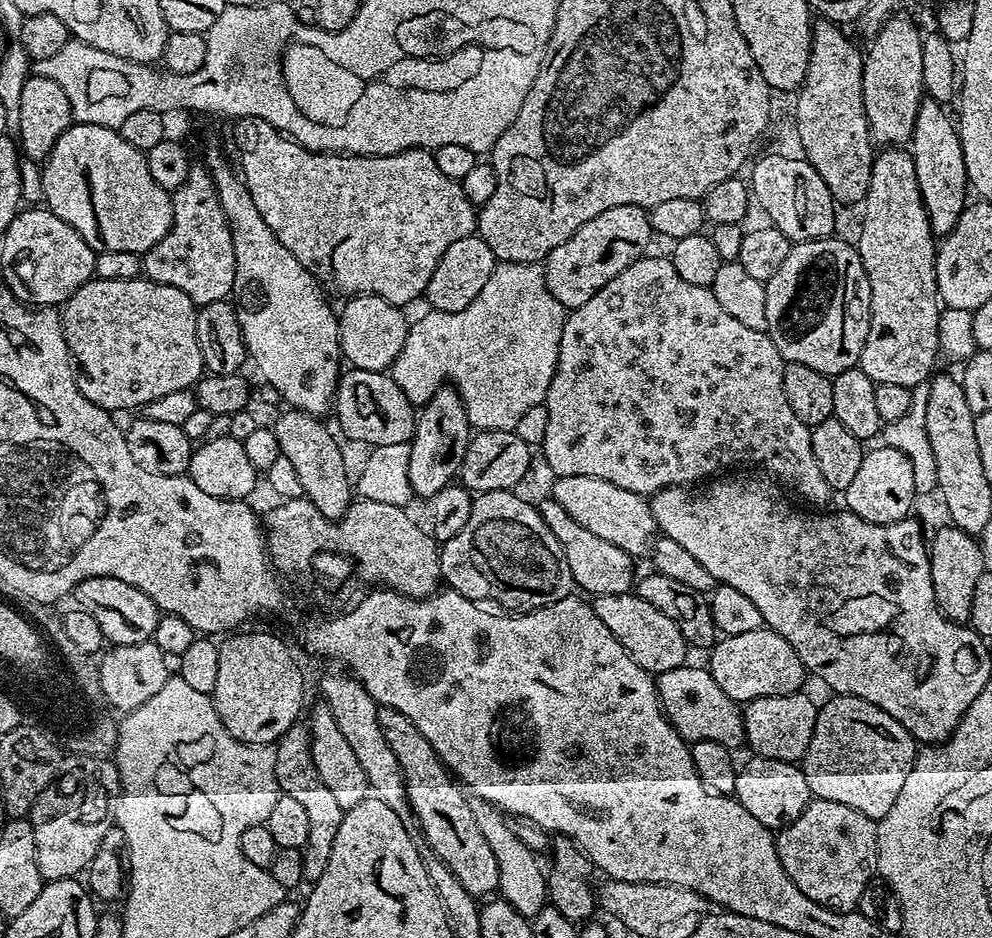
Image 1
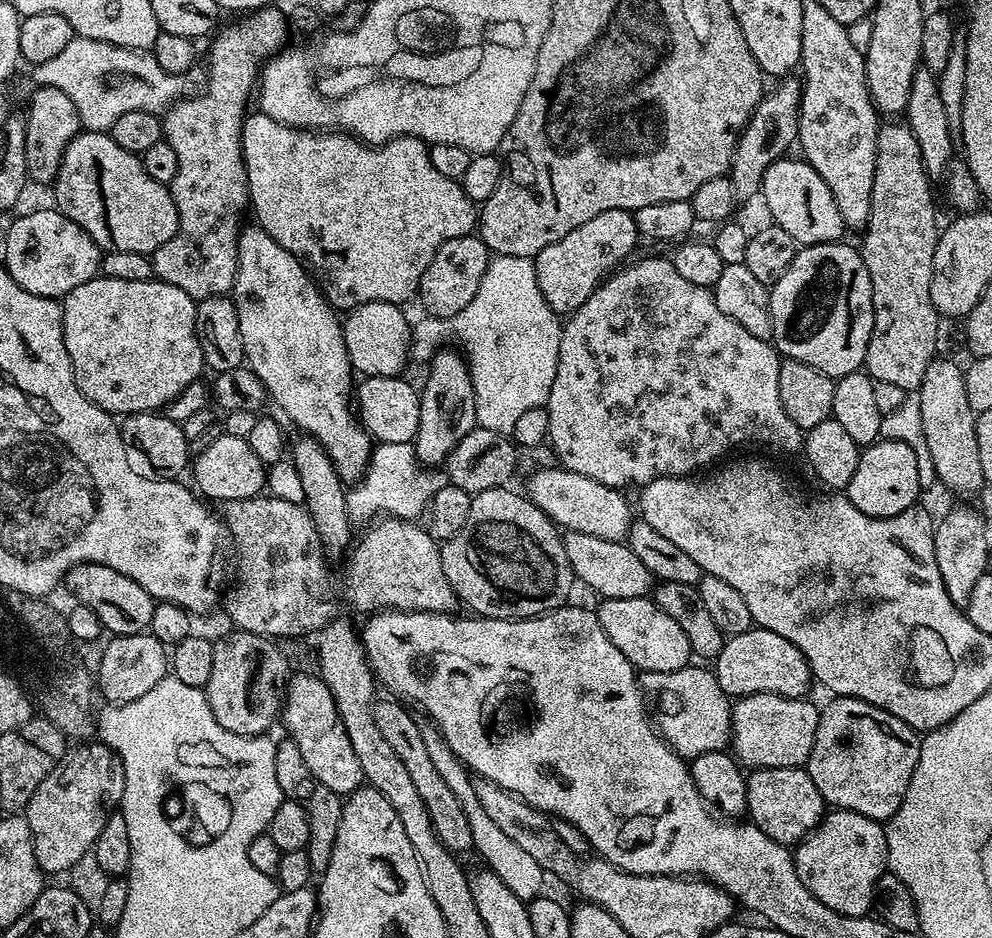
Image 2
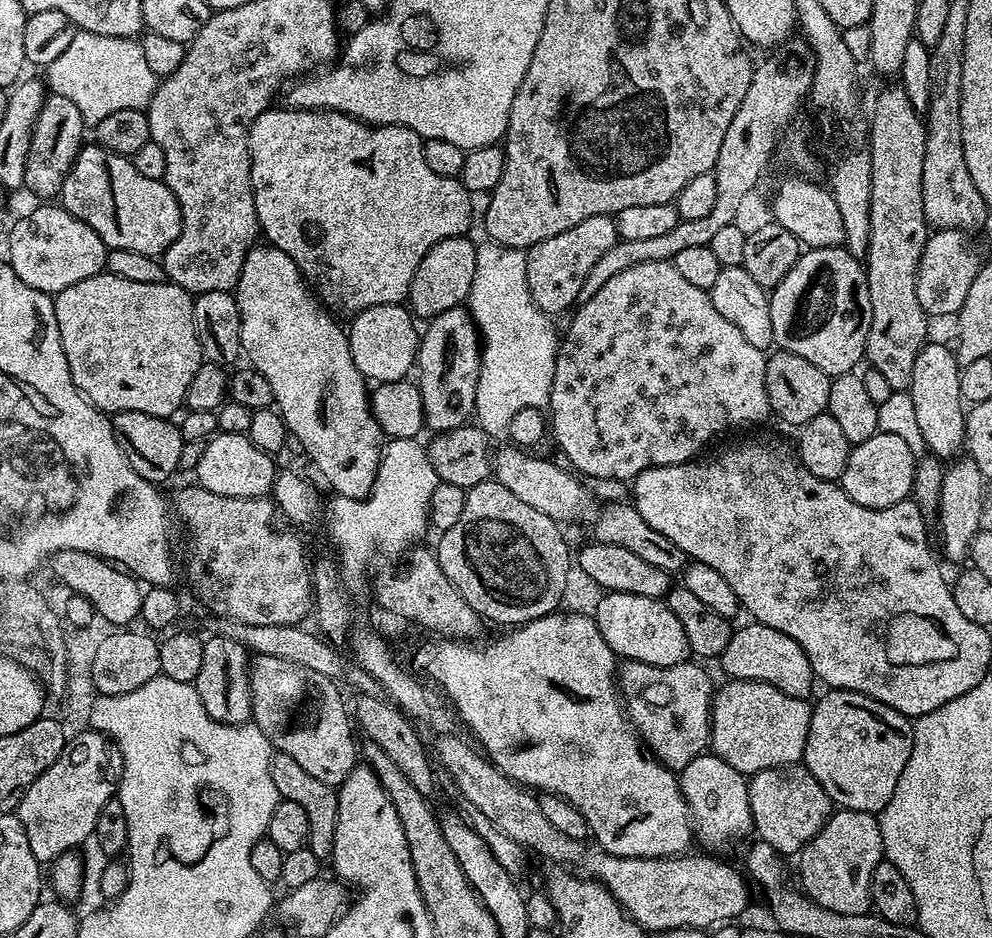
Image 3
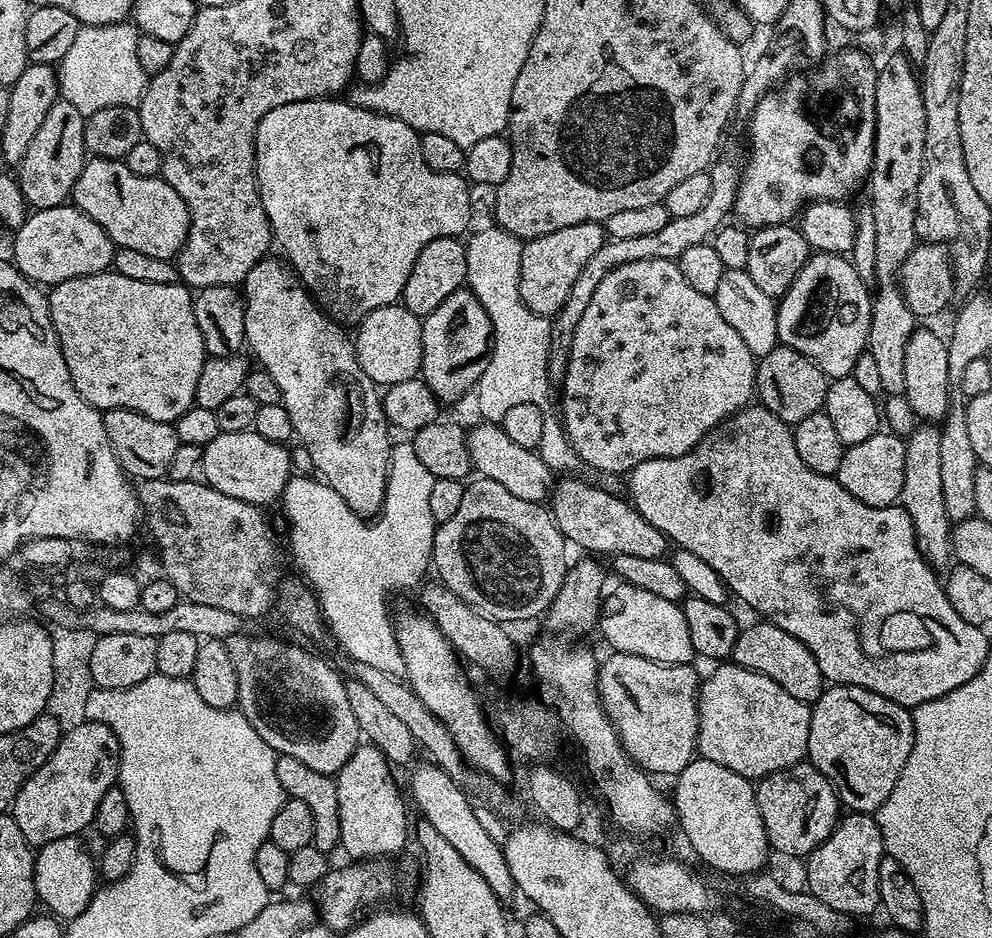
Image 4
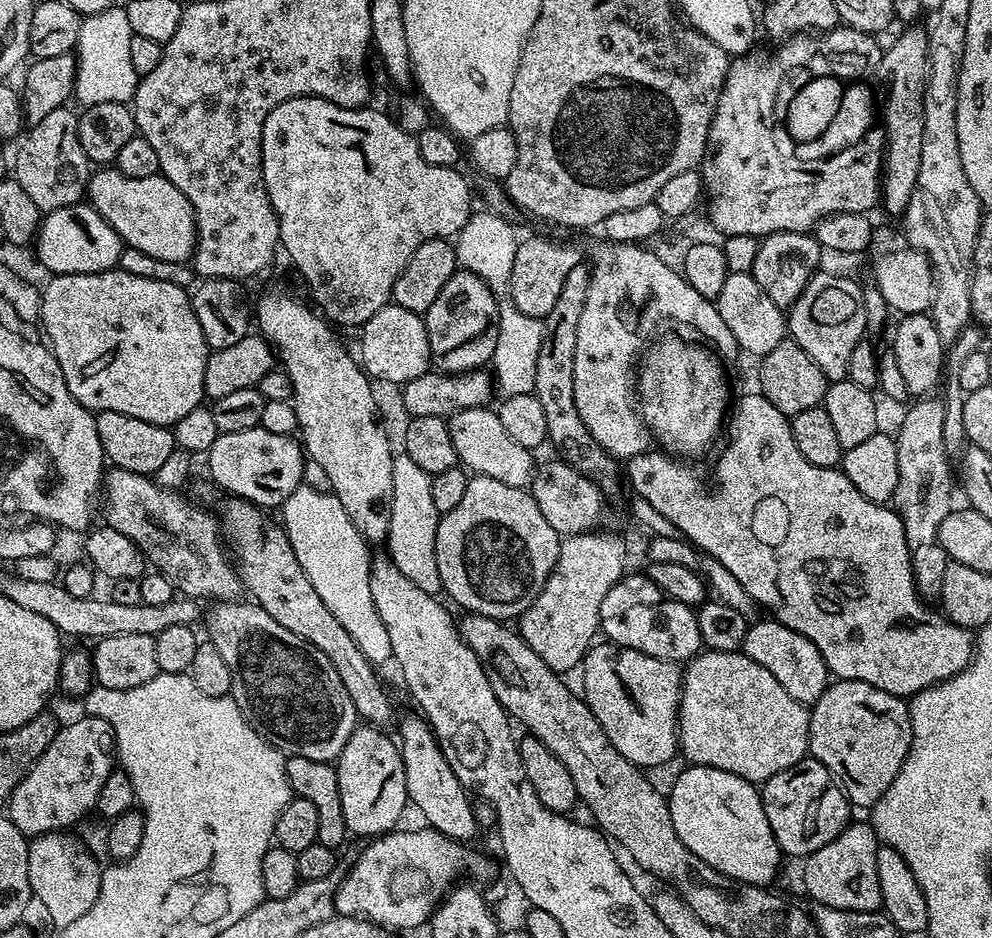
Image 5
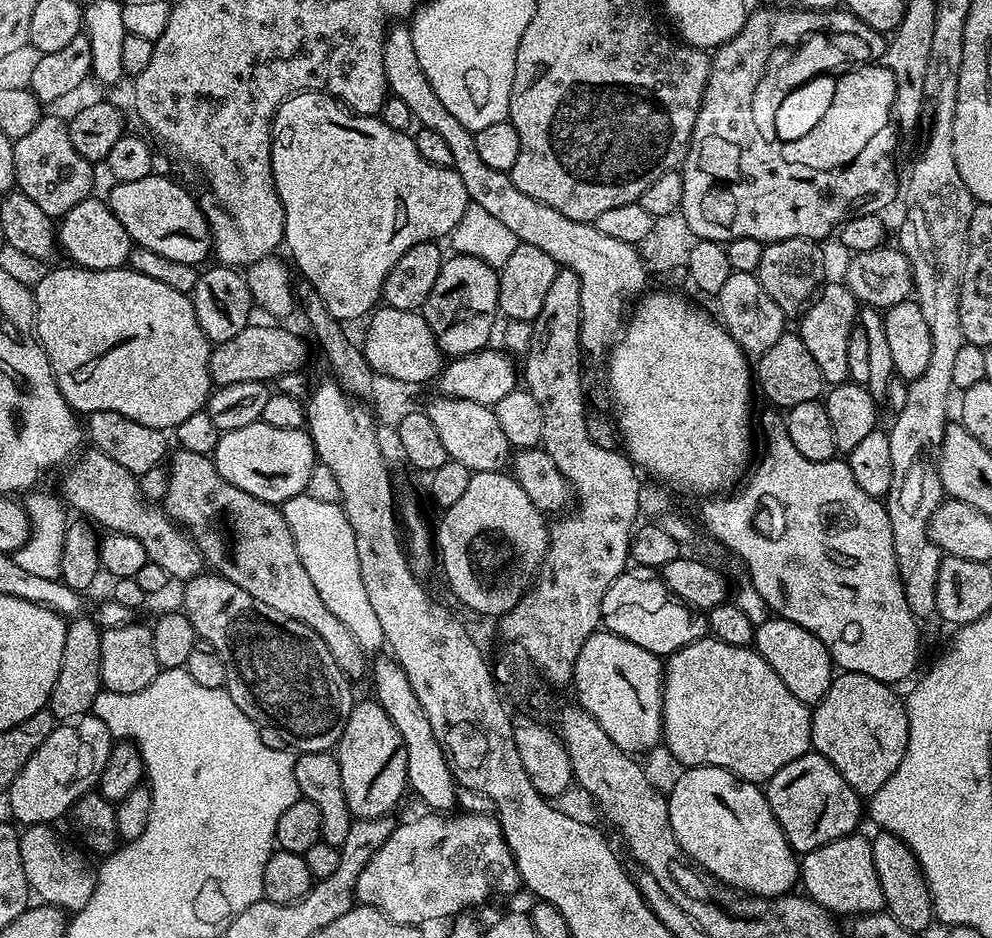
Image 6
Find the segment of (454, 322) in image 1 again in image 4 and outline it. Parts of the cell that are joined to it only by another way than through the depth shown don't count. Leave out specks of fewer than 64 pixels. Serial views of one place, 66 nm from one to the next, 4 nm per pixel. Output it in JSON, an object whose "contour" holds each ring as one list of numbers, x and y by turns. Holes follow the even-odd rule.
{"contour":[[499,226,473,231,466,240,467,287,482,302,492,323,492,346,488,365,474,389,481,421,499,424,514,406,530,402,547,409,548,359,552,341,549,317,534,314,520,297,519,282,522,270,522,250,525,241],[473,235,473,236,472,236],[472,236,472,237,471,237]]}

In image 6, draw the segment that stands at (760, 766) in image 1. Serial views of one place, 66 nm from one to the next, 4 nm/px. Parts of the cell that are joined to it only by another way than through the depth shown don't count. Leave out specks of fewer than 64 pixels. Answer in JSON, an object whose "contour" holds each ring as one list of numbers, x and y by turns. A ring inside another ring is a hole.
{"contour":[[809,750,802,754,802,758,794,758,794,762,782,766,782,770,778,770,778,774,774,774,774,778,768,780,766,795,770,802,770,810,774,810,774,818,778,818,786,834,788,845,797,854,813,852,818,846,829,844,843,836,851,836,859,829,856,827,860,824,860,812,862,816,861,797,856,795,846,778,838,774,838,770,821,752]]}

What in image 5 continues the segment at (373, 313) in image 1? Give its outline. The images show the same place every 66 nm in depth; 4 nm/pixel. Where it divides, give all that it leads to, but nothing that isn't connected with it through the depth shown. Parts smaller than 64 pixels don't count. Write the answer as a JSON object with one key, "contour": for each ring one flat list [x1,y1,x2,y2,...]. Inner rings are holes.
{"contour":[[390,302,382,310,378,310,374,318,370,318,362,325,358,335,360,335,358,360,373,381,385,380,388,384,403,386,429,371,432,351,421,313,411,312]]}

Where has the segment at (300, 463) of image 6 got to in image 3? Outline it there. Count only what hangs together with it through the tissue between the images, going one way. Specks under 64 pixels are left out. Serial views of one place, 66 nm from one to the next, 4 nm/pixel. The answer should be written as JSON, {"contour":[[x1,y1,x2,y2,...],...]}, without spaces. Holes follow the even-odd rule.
{"contour":[[220,432,208,440,206,452,194,471,195,483,223,496,238,498,268,496,273,491,278,471,278,465,272,460,275,459,269,453,254,446,254,442,247,434]]}

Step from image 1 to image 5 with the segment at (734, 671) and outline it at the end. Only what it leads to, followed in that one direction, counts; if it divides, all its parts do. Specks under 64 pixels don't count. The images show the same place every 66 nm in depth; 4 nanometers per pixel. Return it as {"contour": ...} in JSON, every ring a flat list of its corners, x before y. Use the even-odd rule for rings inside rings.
{"contour":[[764,618,757,622,749,623,748,633,744,639,742,649,744,655,749,656,756,664,766,666,778,682,782,682,782,690,790,694,799,704,811,706,828,689,830,683,830,673,818,646,810,642,802,634,790,630,784,624,779,624,777,620]]}

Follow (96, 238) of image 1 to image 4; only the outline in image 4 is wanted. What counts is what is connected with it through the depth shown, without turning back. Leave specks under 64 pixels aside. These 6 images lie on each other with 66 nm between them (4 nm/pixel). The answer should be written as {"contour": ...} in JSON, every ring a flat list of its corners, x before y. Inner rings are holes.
{"contour":[[89,159,82,174,78,174,78,182,74,182,70,200,106,230,116,248,138,250,153,258,172,260,180,255,188,237,188,207,178,190,160,176,142,178,133,174,123,160]]}

